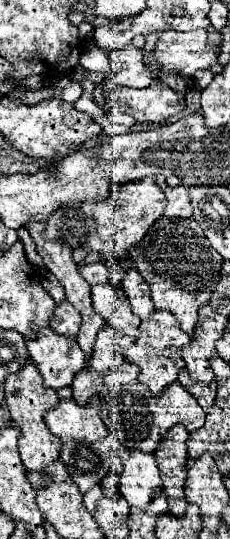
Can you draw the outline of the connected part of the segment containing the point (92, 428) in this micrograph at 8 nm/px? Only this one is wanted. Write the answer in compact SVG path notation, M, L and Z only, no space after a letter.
M73 398L69 400L61 400L55 408L45 412L45 424L47 428L61 440L61 460L65 462L65 466L69 468L71 478L75 480L75 484L79 486L79 490L85 494L91 486L101 484L103 478L111 472L111 456L115 456L113 450L109 450L107 446L107 434L105 432L105 424L99 416L99 409L93 405L79 406L75 404Z

